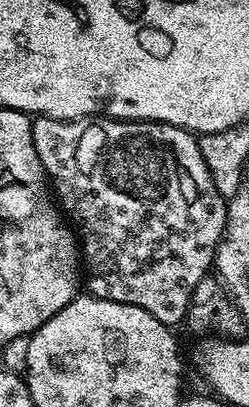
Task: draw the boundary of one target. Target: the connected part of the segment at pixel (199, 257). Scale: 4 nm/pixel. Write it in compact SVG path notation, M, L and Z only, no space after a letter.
M37 115L37 116L36 116L36 117L35 117L35 119L33 119L33 120L32 120L32 133L33 133L33 134L34 134L34 150L38 150L38 158L39 158L39 159L40 159L40 161L41 161L41 162L42 162L42 166L43 166L43 167L44 167L44 175L45 175L45 177L47 177L47 179L48 179L48 180L49 180L49 181L50 181L50 184L51 184L51 187L52 187L52 188L53 188L53 189L54 189L54 196L55 196L55 199L56 199L56 200L57 200L57 201L58 201L58 204L59 204L59 207L60 207L60 208L61 208L61 209L62 209L62 212L63 212L63 215L64 215L64 216L65 216L65 217L67 217L67 219L68 219L68 220L69 220L69 221L71 221L71 223L72 223L72 224L73 224L73 225L74 225L74 228L75 228L75 231L76 231L76 232L77 232L77 233L78 233L78 243L79 243L79 245L80 245L80 247L81 247L81 249L82 249L82 264L83 264L83 267L84 267L84 268L85 268L85 269L86 269L86 276L87 276L87 272L88 272L88 288L87 288L87 291L88 291L88 292L89 292L89 293L91 293L91 295L94 295L94 296L97 296L97 297L98 297L98 298L102 298L102 299L103 299L103 300L113 300L113 301L114 301L114 302L122 302L122 303L123 303L123 304L129 304L129 305L130 305L130 306L138 306L138 307L139 307L139 308L141 308L141 309L142 309L142 310L146 310L146 311L147 311L147 312L149 312L149 313L150 313L150 314L154 314L154 318L158 318L158 322L162 322L162 323L163 323L163 324L166 324L166 325L169 325L169 326L176 326L176 323L178 323L178 322L179 322L179 320L180 320L180 319L181 319L181 320L180 320L180 323L181 323L181 321L183 321L183 320L184 320L184 319L185 319L185 317L187 317L187 314L188 314L188 307L190 307L190 306L191 306L191 305L192 305L192 295L193 295L193 294L194 294L194 286L198 286L198 282L202 282L202 278L203 278L203 277L204 277L204 276L207 276L207 275L209 275L209 272L210 272L210 269L211 269L211 268L212 268L212 267L213 267L213 264L214 264L214 261L215 261L215 258L216 258L216 247L217 247L217 246L218 246L218 242L219 242L219 241L220 241L220 239L221 239L221 238L222 238L222 234L223 234L223 233L224 233L224 227L225 227L225 226L226 226L226 218L227 218L227 217L228 217L228 205L227 205L227 203L226 203L226 200L225 200L225 197L223 197L223 196L220 196L220 195L219 195L219 194L218 194L218 190L217 190L217 189L216 189L216 187L215 187L215 186L214 186L214 178L213 178L213 177L212 177L212 175L211 175L211 174L210 174L210 170L209 170L209 169L208 169L208 167L207 167L207 166L206 166L206 162L205 162L205 161L204 161L204 155L203 155L203 154L202 154L202 150L201 150L201 149L200 149L200 146L201 146L201 141L200 141L200 140L199 140L199 139L197 139L197 137L196 137L196 136L195 136L195 135L193 135L193 133L191 133L191 132L188 132L188 131L187 131L187 130L186 130L186 129L185 129L185 128L179 128L179 127L178 127L178 126L170 126L170 125L169 125L169 124L163 124L163 123L162 123L162 122L154 122L154 121L153 121L153 120L113 120L113 119L112 119L112 117L111 117L111 116L101 116L101 115L99 115L99 116L84 116L84 117L83 117L83 118L81 118L81 120L59 120L59 119L58 119L58 118L50 118L50 117L49 117L49 116L42 116L42 115Z

